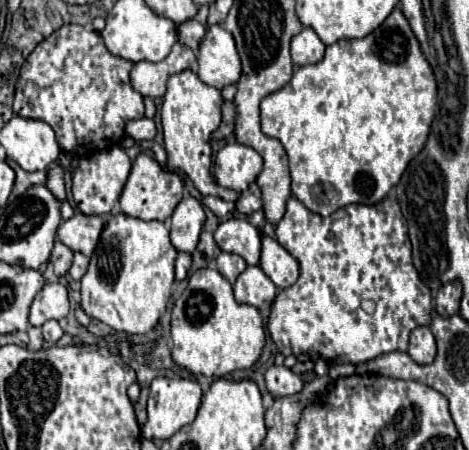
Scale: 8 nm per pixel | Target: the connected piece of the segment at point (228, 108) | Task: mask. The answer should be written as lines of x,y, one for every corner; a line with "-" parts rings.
226,100
222,104
222,124
216,130
216,136
212,136
212,138
218,140
218,138
230,136
234,132
234,126
236,126
236,108
234,108
234,102
232,100

